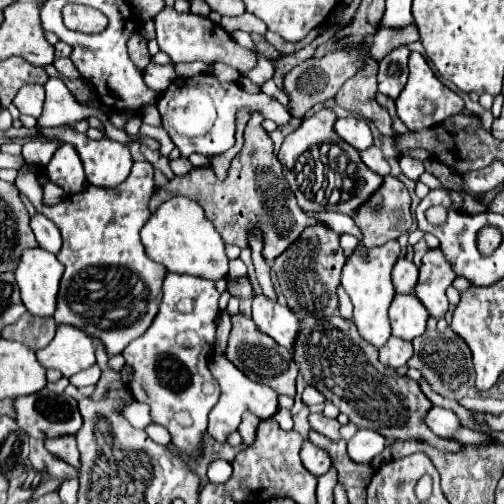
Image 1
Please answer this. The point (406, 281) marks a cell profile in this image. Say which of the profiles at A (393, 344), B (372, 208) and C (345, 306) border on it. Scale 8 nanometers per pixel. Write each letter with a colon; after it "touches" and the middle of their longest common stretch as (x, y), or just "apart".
A: apart
B: apart
C: apart

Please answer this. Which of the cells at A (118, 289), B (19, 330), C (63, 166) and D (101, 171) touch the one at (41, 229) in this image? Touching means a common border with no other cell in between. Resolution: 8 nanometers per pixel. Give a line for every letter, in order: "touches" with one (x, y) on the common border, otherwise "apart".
A: touches (57, 229)
B: apart
C: apart
D: apart

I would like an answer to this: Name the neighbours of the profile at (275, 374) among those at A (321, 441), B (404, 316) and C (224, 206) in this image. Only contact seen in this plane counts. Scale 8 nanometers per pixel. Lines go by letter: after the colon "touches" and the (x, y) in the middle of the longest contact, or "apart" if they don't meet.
A: apart
B: apart
C: apart

